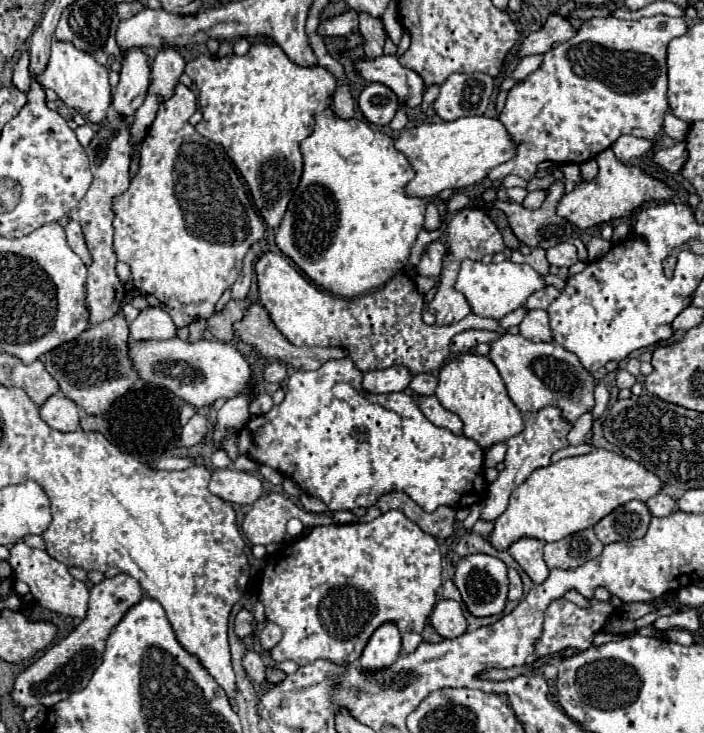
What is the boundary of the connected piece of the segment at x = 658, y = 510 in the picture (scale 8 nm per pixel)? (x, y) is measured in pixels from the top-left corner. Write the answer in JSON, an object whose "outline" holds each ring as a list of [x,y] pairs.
{"outline":[[[660,492],[660,494],[654,496],[654,498],[650,498],[650,500],[646,502],[646,506],[648,506],[648,510],[650,510],[652,516],[660,516],[660,518],[674,512],[674,500],[672,500],[670,496],[666,496],[664,492]]]}

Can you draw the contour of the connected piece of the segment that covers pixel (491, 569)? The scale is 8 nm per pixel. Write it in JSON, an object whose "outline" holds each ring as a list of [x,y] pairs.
{"outline":[[[470,554],[456,564],[454,582],[462,594],[466,608],[474,616],[492,616],[492,614],[500,614],[504,610],[506,594],[508,594],[508,576],[506,574],[508,574],[506,564],[488,554]]]}

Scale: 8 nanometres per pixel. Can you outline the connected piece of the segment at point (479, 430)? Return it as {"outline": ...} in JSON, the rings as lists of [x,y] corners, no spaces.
{"outline":[[[466,352],[448,360],[438,374],[436,398],[446,410],[460,416],[464,422],[464,436],[472,438],[482,448],[504,442],[524,428],[522,412],[510,400],[506,386],[488,356]]]}

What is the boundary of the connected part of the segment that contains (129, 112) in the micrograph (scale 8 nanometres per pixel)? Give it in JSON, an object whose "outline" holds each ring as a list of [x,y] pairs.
{"outline":[[[132,48],[126,52],[126,58],[122,62],[120,82],[112,100],[114,110],[124,118],[134,116],[134,112],[140,108],[148,94],[148,86],[150,86],[148,56],[140,48]]]}

